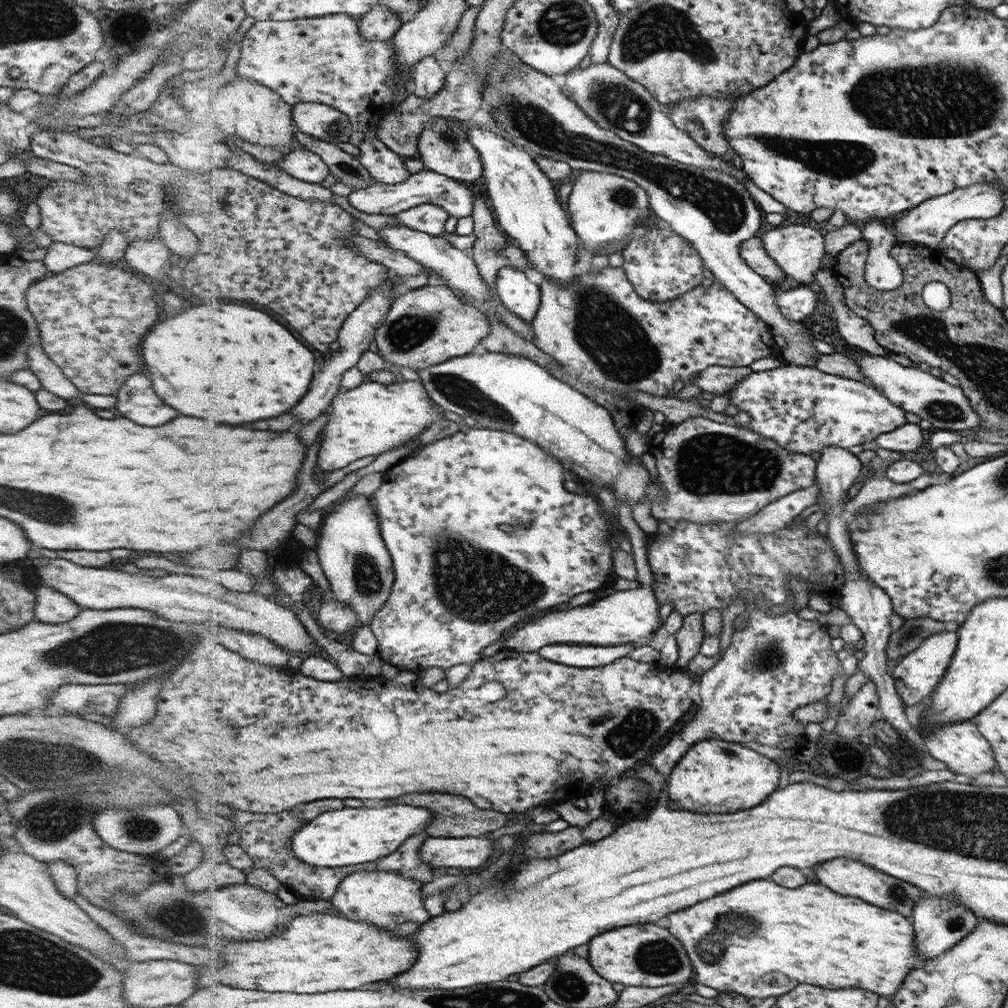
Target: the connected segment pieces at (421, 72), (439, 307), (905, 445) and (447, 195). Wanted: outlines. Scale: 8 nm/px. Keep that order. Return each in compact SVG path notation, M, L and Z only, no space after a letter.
M434 55L424 57L414 73L414 93L422 98L434 98L447 87L448 72L444 72Z
M427 284L399 296L377 332L376 341L386 360L420 372L479 350L483 340L491 334L491 324L484 312L464 304L457 293L446 284Z
M906 423L902 427L895 428L894 431L886 432L875 438L876 444L884 450L892 452L912 452L918 450L924 442L922 428L919 423Z
M428 169L420 172L420 174L414 174L404 184L378 183L372 187L354 191L348 198L355 208L368 214L397 215L399 212L416 208L416 206L421 204L434 203L445 208L445 210L450 212L451 216L459 219L472 214L474 195L468 187L463 186L454 178Z

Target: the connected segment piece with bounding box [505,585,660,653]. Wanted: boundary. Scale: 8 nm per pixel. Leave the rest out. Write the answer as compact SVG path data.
M642 585L640 589L615 591L606 598L597 599L570 610L552 612L534 622L528 622L526 626L518 628L512 637L505 641L505 644L507 649L526 653L539 652L540 648L548 647L550 644L620 647L622 644L648 638L652 632L657 632L660 629L659 608L653 588L648 586Z

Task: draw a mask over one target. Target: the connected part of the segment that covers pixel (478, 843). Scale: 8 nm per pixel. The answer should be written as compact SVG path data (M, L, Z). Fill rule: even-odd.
M429 835L421 857L434 869L440 867L461 870L477 869L490 860L493 840L482 837L435 837Z

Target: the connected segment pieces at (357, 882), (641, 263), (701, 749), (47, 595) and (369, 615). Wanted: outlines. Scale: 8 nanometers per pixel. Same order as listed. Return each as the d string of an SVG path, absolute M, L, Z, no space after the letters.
M356 872L343 880L339 891L330 900L333 908L350 920L368 920L384 928L394 928L410 920L426 924L433 919L432 913L424 906L426 883L397 872Z
M663 223L649 227L649 233L642 239L631 240L623 250L623 269L634 290L644 300L666 302L698 287L702 275L703 257L682 236L665 226Z
M704 740L694 744L692 752L676 764L665 792L688 812L732 814L762 804L781 783L780 770L772 759L732 741Z
M45 584L34 589L35 620L44 624L60 624L73 620L82 609L76 602Z
M373 494L353 497L344 501L335 511L330 511L320 528L316 550L323 570L332 583L332 594L327 595L327 598L356 608L362 625L372 624L378 611L382 611L382 607L386 607L392 599L397 583L395 560L384 540Z

